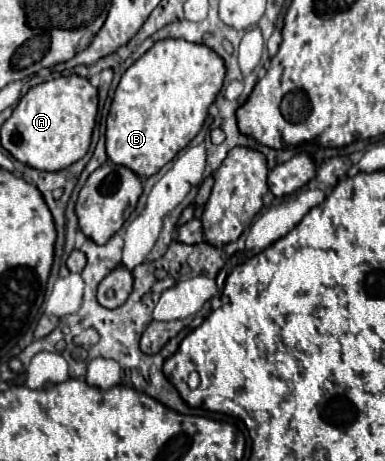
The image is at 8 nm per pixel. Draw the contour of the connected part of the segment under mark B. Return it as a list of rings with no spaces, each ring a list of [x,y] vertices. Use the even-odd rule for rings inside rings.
[[[182,38],[158,40],[144,56],[140,56],[122,76],[112,108],[106,120],[106,152],[108,158],[116,164],[132,168],[142,178],[156,174],[164,164],[168,164],[190,140],[202,130],[202,124],[208,116],[208,108],[222,90],[226,76],[224,60],[208,46],[186,42]]]

